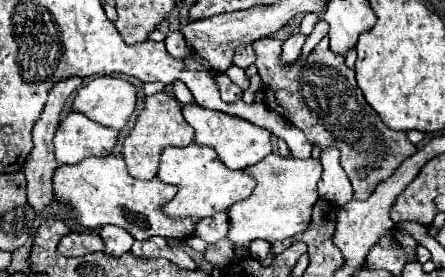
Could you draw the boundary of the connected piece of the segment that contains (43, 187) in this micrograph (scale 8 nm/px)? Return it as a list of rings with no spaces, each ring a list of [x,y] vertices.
[[[69,77],[65,81],[59,81],[53,85],[53,89],[49,91],[49,101],[41,113],[41,119],[35,123],[33,127],[33,151],[27,155],[27,161],[25,161],[25,167],[23,167],[23,173],[27,175],[27,199],[31,201],[31,207],[41,213],[43,209],[47,209],[51,205],[51,199],[53,199],[53,185],[51,185],[51,177],[55,173],[55,169],[59,167],[59,163],[55,161],[55,155],[53,155],[53,135],[55,135],[55,129],[59,125],[59,117],[61,117],[61,111],[65,107],[65,103],[69,101],[69,97],[83,85],[83,79],[79,77]]]

